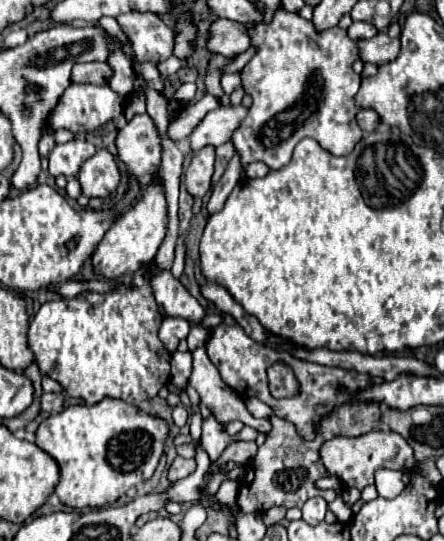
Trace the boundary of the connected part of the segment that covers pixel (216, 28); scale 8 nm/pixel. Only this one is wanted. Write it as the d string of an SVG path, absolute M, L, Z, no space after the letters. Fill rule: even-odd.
M217 18L213 22L213 54L223 54L227 58L243 54L251 46L249 36L245 36L245 26L233 20Z

